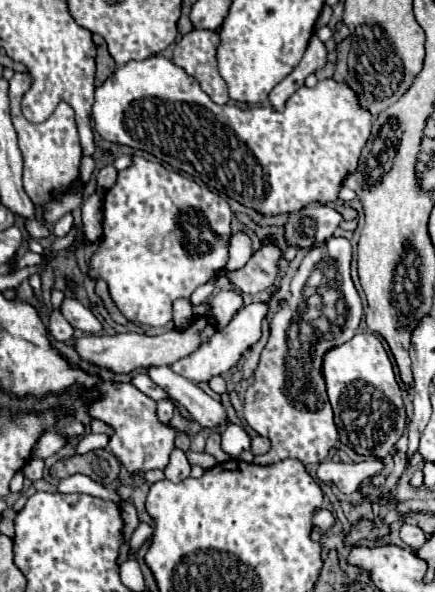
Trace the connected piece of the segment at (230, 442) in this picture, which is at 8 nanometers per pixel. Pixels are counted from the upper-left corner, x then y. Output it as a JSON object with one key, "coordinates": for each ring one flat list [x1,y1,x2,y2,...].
{"coordinates":[[229,425,225,431,223,431,223,441,221,441,221,447,225,453,229,453,231,457,237,457,241,451,245,451,249,447,251,439,249,435,239,427,239,425]]}

